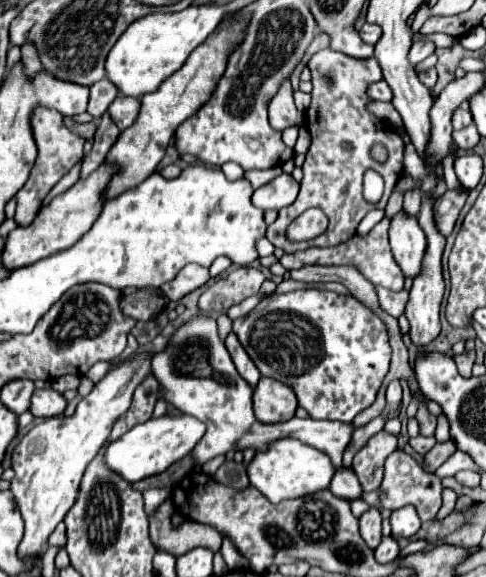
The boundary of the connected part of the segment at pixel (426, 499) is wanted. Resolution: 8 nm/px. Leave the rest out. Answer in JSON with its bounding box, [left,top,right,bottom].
[382,450,442,520]

